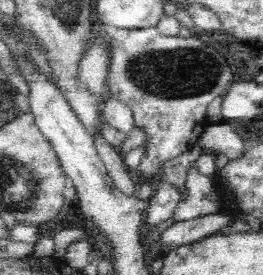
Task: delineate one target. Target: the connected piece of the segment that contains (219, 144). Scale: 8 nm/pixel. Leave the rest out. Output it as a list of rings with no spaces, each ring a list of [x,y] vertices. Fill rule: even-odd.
[[[215,120],[208,124],[200,138],[196,141],[197,146],[204,150],[224,154],[228,160],[235,160],[243,155],[244,142],[237,128],[222,120]]]

